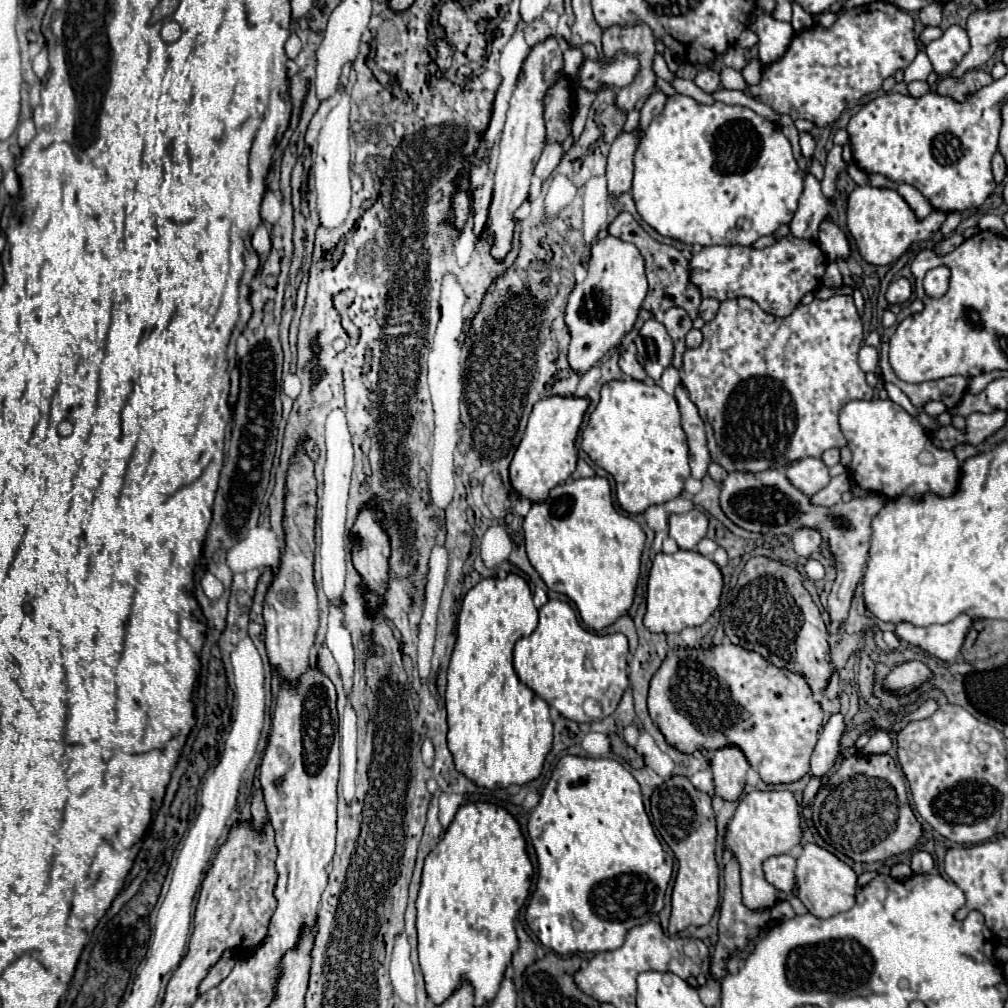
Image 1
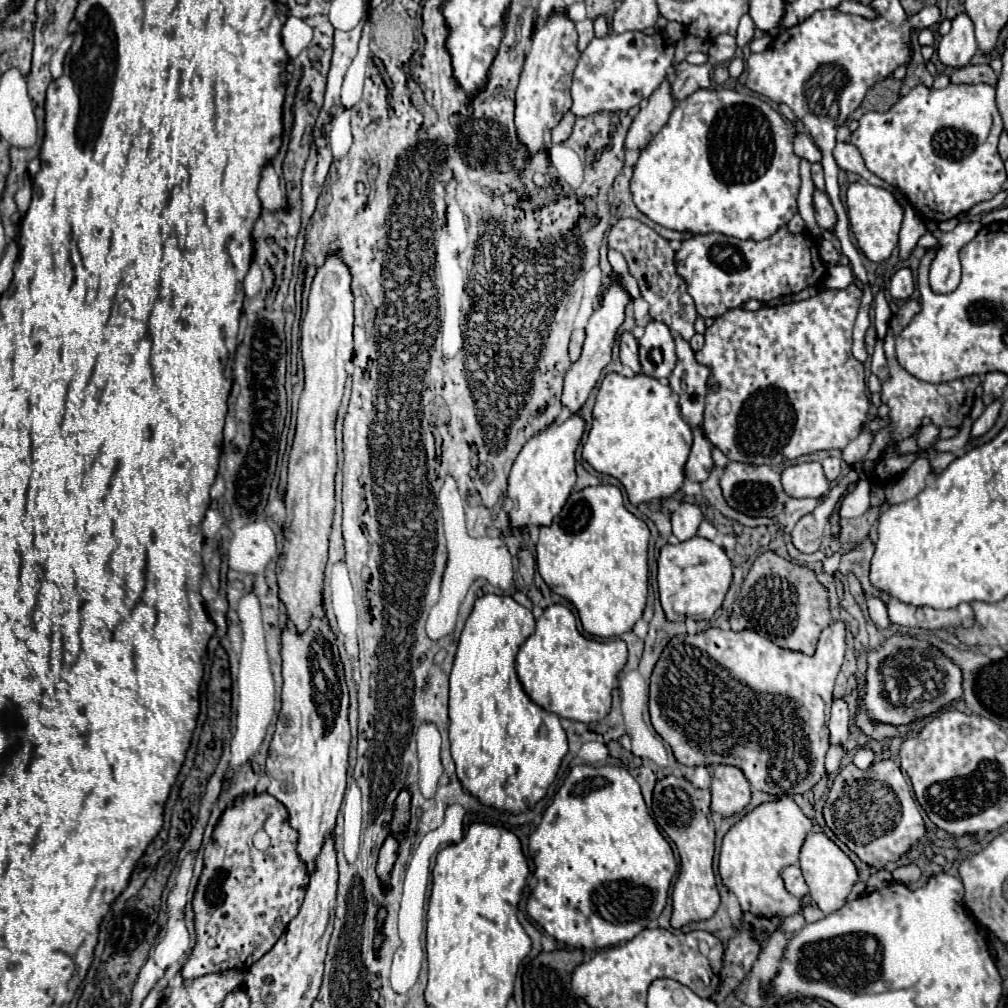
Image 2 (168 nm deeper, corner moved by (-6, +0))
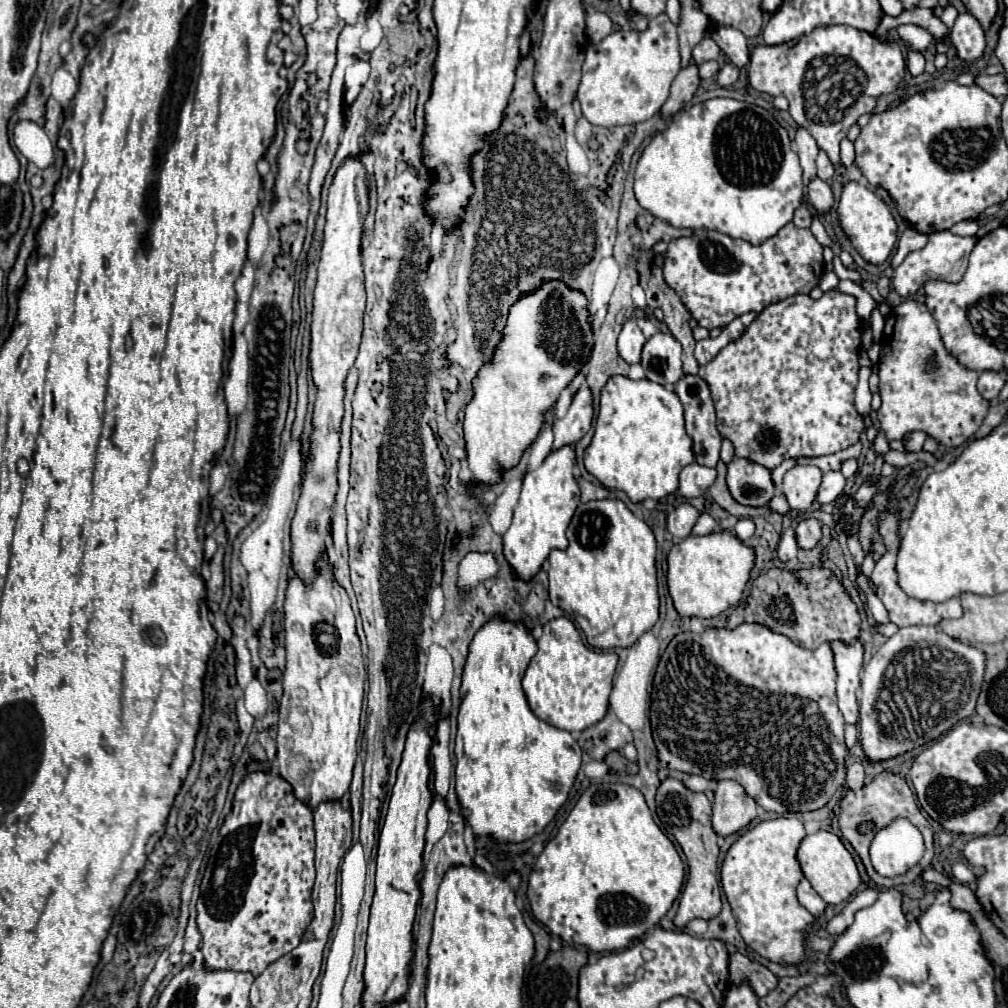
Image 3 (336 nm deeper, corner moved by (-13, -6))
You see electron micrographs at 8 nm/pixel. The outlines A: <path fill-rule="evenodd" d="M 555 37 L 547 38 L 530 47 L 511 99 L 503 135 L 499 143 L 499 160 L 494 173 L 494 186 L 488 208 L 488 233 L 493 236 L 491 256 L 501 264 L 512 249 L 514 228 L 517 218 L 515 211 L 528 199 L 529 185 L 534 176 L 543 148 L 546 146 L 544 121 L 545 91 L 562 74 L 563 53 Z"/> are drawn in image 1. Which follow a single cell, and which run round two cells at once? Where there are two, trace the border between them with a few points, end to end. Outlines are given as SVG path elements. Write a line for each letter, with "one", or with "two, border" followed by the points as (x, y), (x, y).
A: one

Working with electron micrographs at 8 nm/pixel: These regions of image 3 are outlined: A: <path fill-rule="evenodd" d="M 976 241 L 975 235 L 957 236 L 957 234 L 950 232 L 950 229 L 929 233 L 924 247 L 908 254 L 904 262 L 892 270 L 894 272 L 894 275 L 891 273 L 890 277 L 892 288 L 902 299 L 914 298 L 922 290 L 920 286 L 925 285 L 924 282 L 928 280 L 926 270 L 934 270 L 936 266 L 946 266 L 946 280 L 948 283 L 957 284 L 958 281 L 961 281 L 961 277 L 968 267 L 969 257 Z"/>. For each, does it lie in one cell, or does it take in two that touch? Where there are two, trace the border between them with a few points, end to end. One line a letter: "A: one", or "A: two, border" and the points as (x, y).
A: one

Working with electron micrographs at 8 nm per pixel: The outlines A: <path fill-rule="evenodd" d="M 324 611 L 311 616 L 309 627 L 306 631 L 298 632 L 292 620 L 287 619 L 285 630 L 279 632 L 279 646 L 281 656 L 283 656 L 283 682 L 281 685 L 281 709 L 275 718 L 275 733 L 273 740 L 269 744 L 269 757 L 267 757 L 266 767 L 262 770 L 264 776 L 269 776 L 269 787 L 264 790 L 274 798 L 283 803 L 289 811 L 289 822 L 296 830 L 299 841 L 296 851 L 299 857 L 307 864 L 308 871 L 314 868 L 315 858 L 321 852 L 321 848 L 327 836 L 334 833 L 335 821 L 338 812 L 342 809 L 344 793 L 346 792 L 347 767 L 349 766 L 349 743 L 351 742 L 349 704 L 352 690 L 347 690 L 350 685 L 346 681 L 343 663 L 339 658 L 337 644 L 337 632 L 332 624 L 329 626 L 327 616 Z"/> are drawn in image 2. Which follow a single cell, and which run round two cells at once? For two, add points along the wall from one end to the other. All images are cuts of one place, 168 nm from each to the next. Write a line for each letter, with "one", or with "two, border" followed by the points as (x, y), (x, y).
A: one

